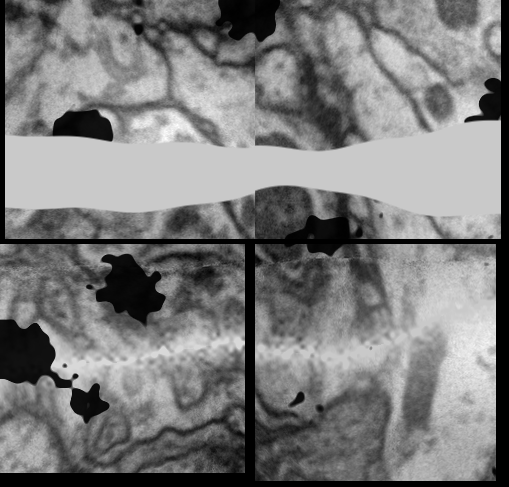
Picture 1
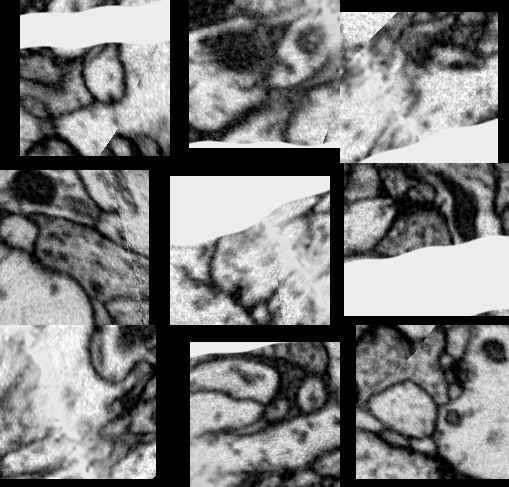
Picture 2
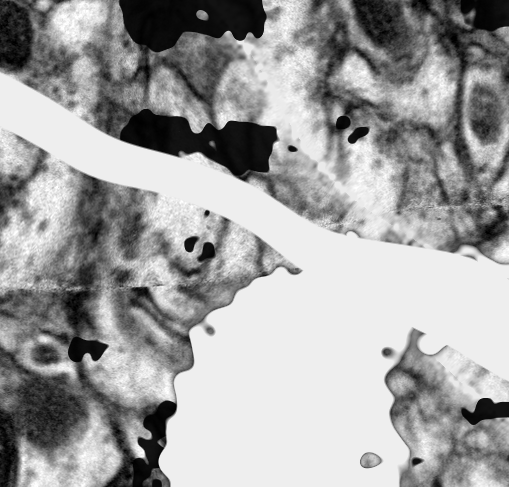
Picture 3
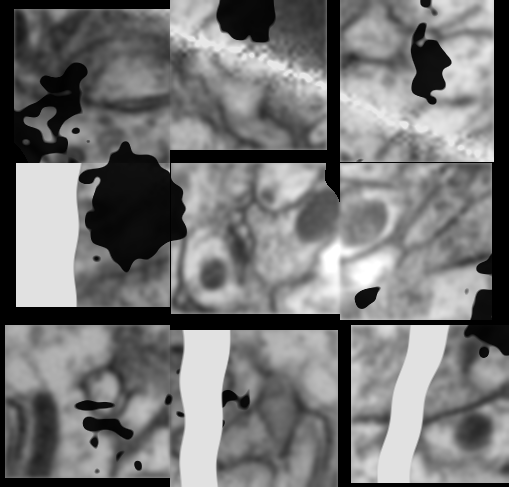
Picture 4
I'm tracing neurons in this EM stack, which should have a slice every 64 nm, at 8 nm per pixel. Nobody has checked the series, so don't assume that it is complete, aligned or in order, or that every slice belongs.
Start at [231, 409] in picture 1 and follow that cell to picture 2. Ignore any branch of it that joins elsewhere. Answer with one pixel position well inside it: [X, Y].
[311, 396]

